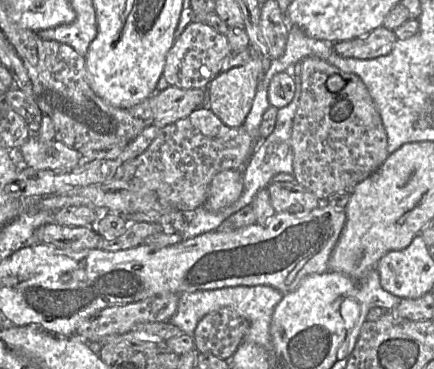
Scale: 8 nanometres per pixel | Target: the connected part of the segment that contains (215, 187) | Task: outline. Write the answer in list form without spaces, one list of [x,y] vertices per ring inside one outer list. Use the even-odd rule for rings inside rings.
[[[228,169],[219,172],[212,179],[204,206],[218,211],[236,202],[243,191],[242,171]]]

